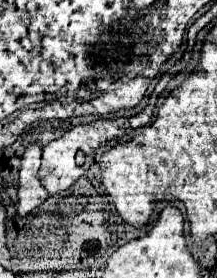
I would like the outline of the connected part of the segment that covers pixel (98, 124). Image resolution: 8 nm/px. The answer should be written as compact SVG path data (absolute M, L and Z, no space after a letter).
M177 61L169 70L169 73L165 73L161 76L155 89L153 90L149 103L146 108L135 115L135 117L117 117L117 119L95 119L91 123L83 123L83 125L77 125L73 129L69 129L67 133L63 133L63 137L59 137L57 141L51 141L43 147L43 161L41 161L41 169L39 169L39 179L41 179L41 185L49 191L49 195L55 195L59 191L65 191L69 189L91 165L91 159L93 159L93 153L97 147L105 145L109 139L115 139L115 137L121 137L127 133L127 129L140 128L149 124L155 109L157 98L166 89L170 77L169 75L186 70L187 63L183 61Z

